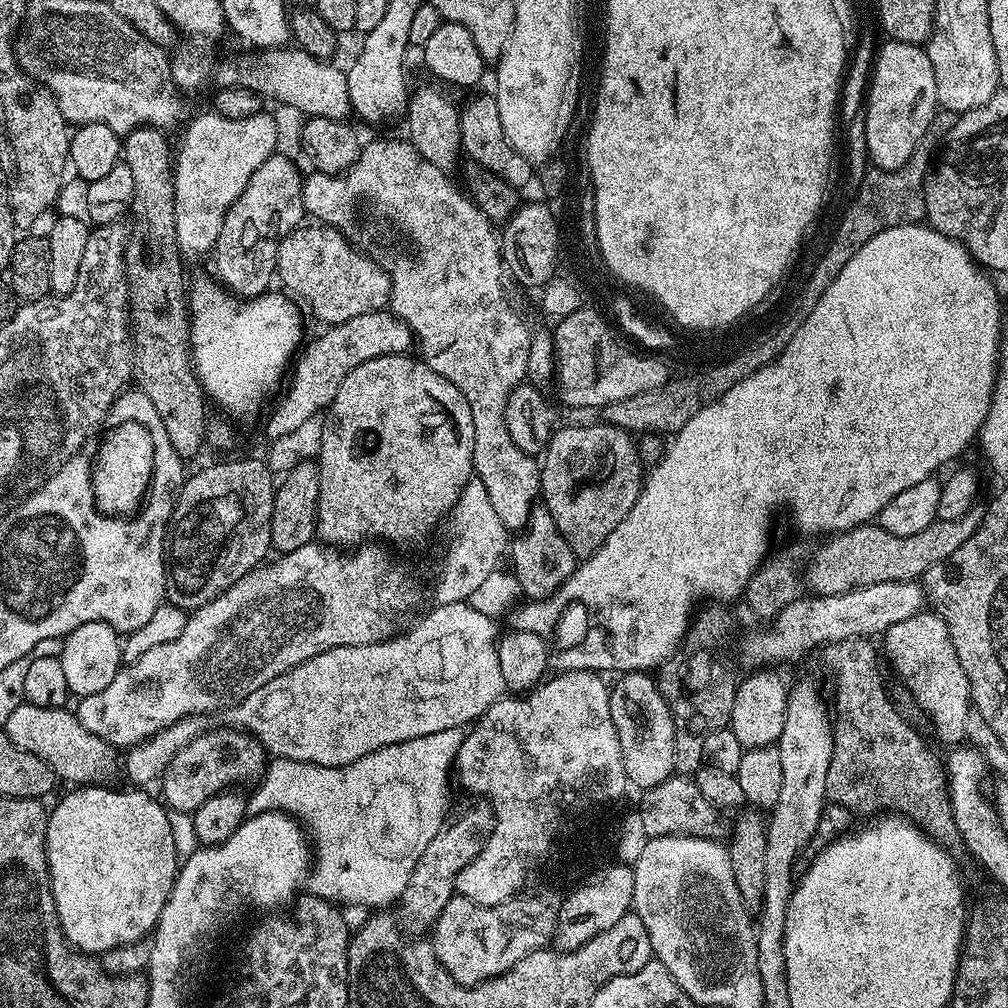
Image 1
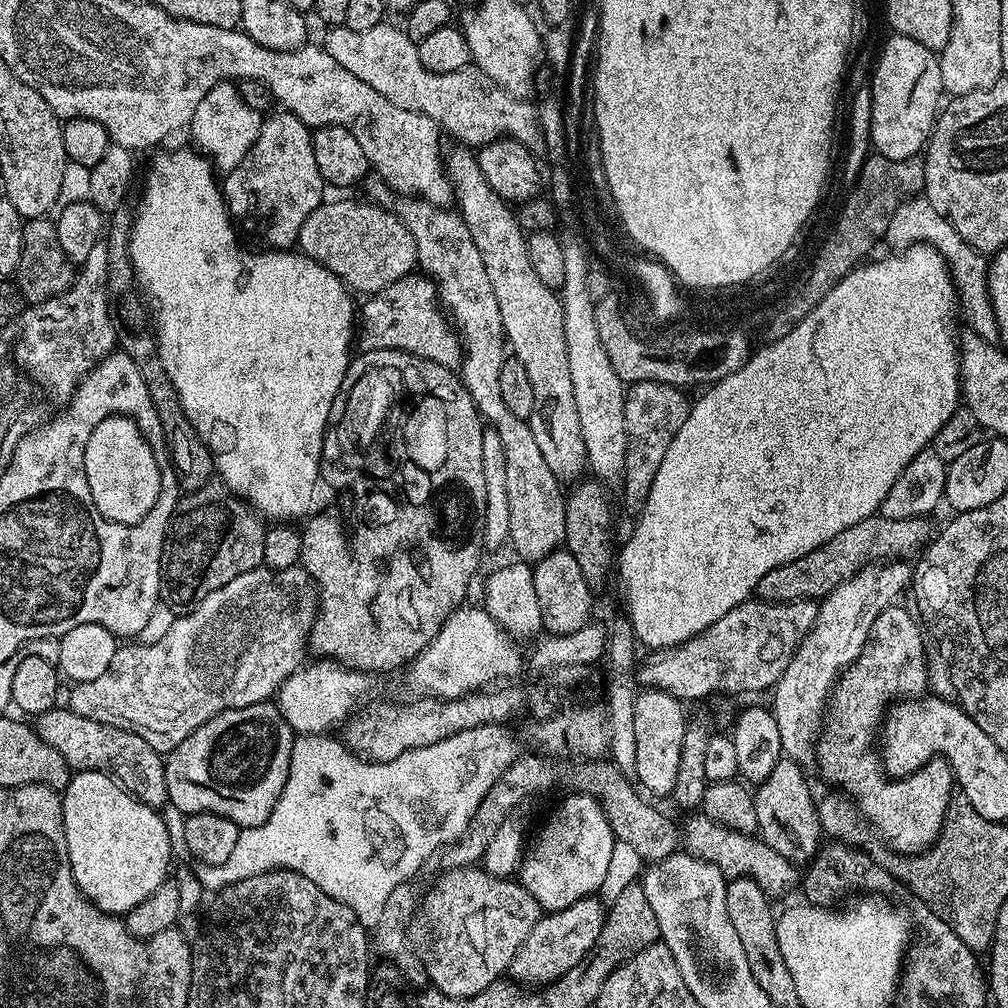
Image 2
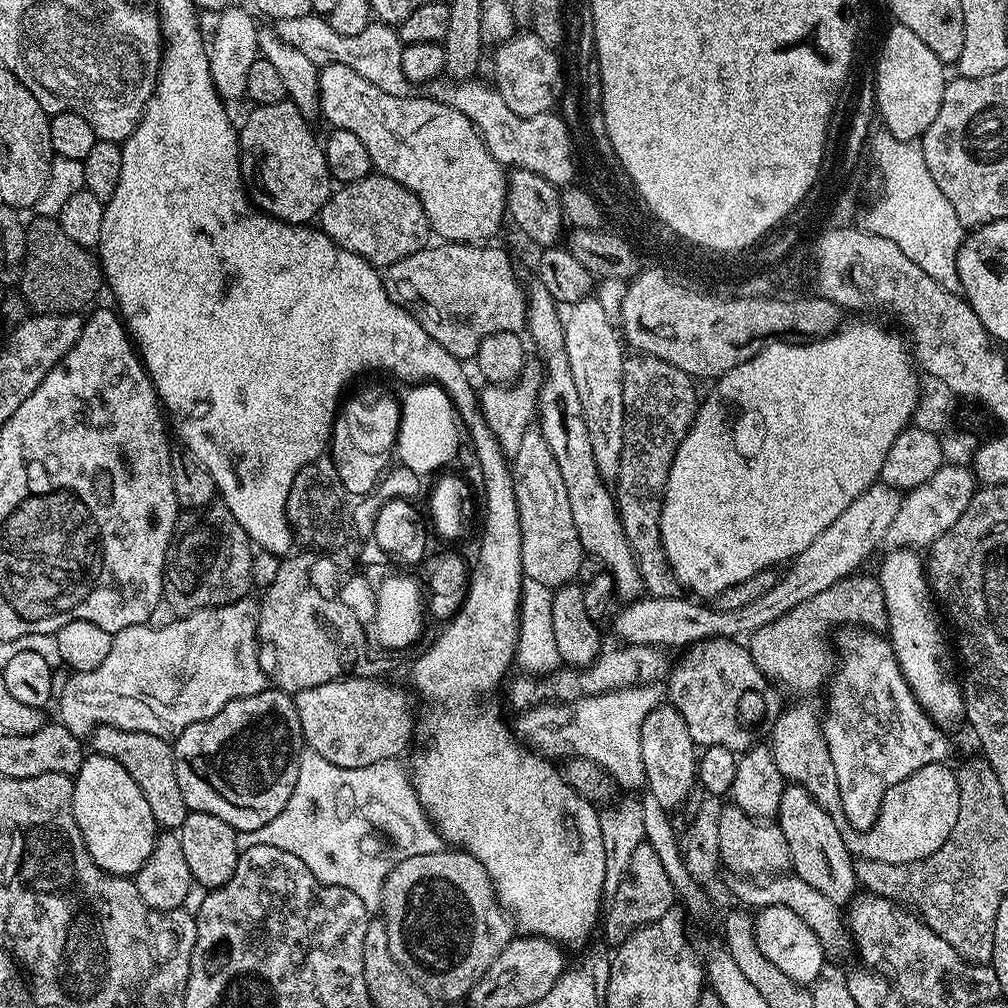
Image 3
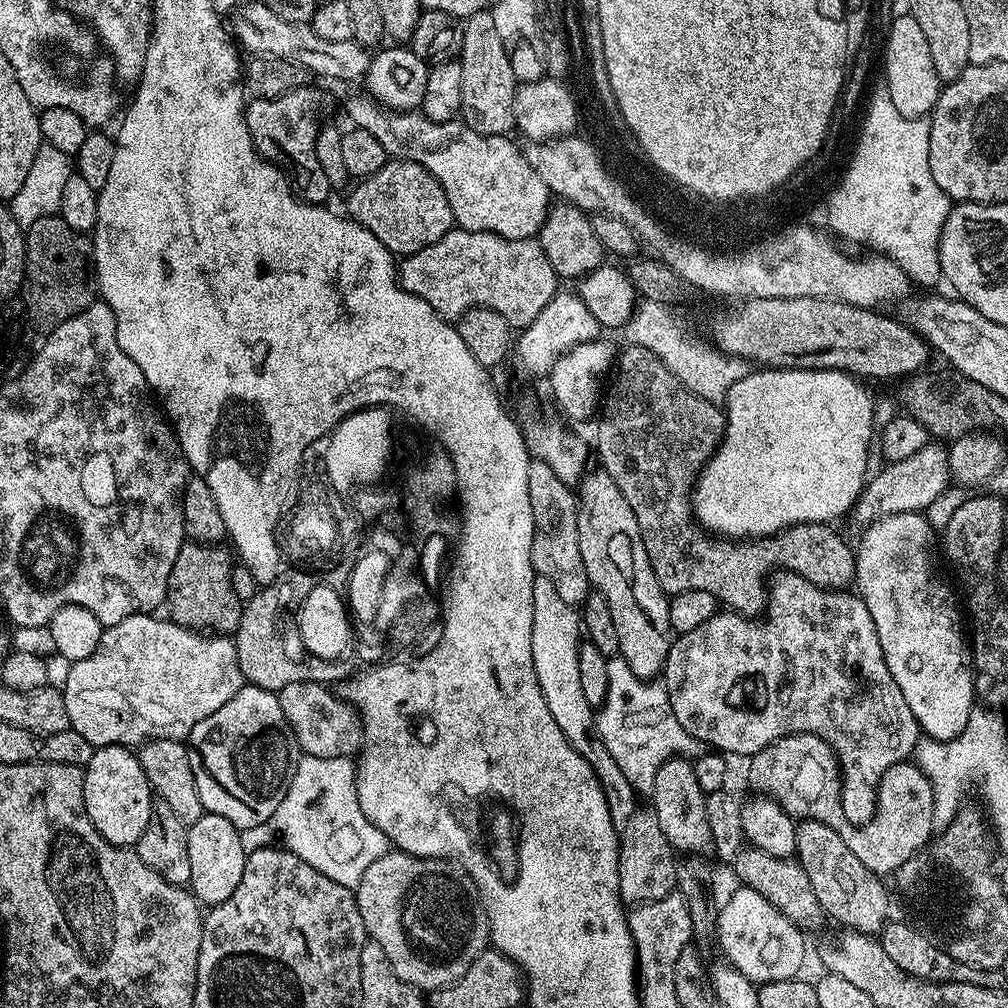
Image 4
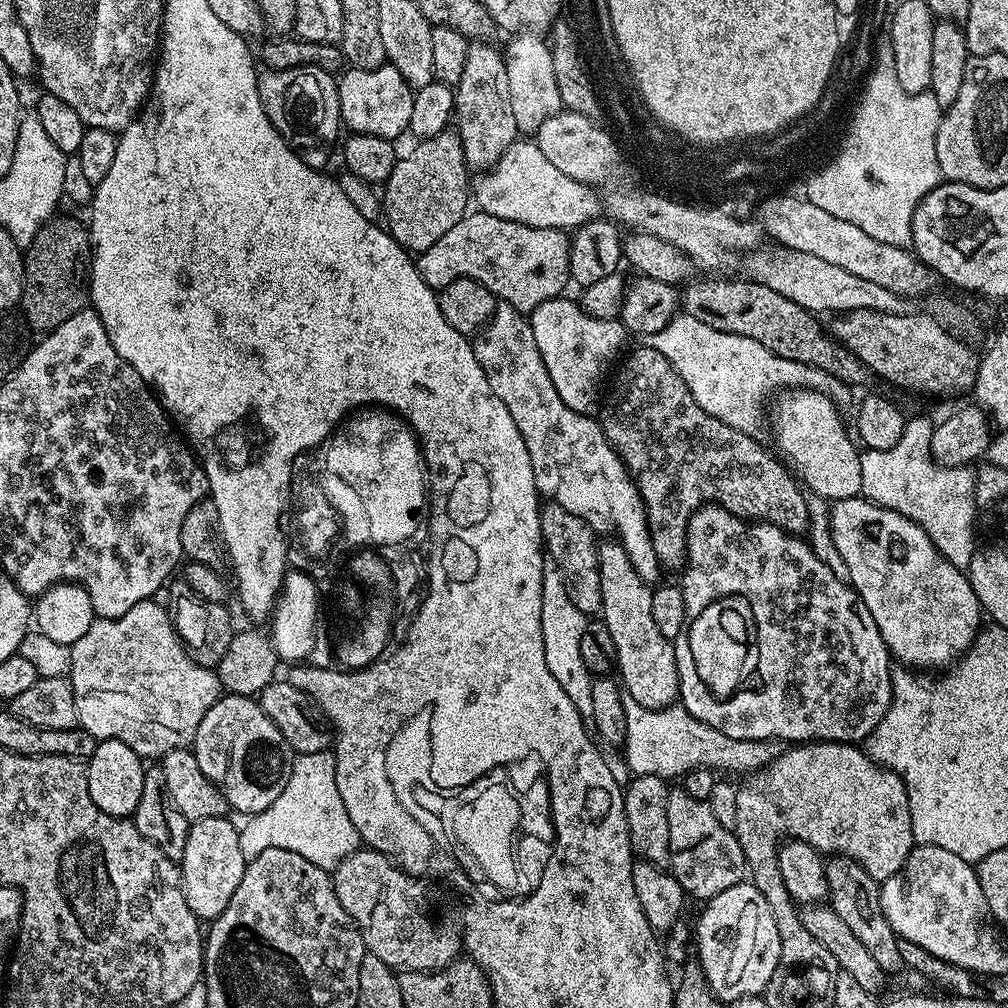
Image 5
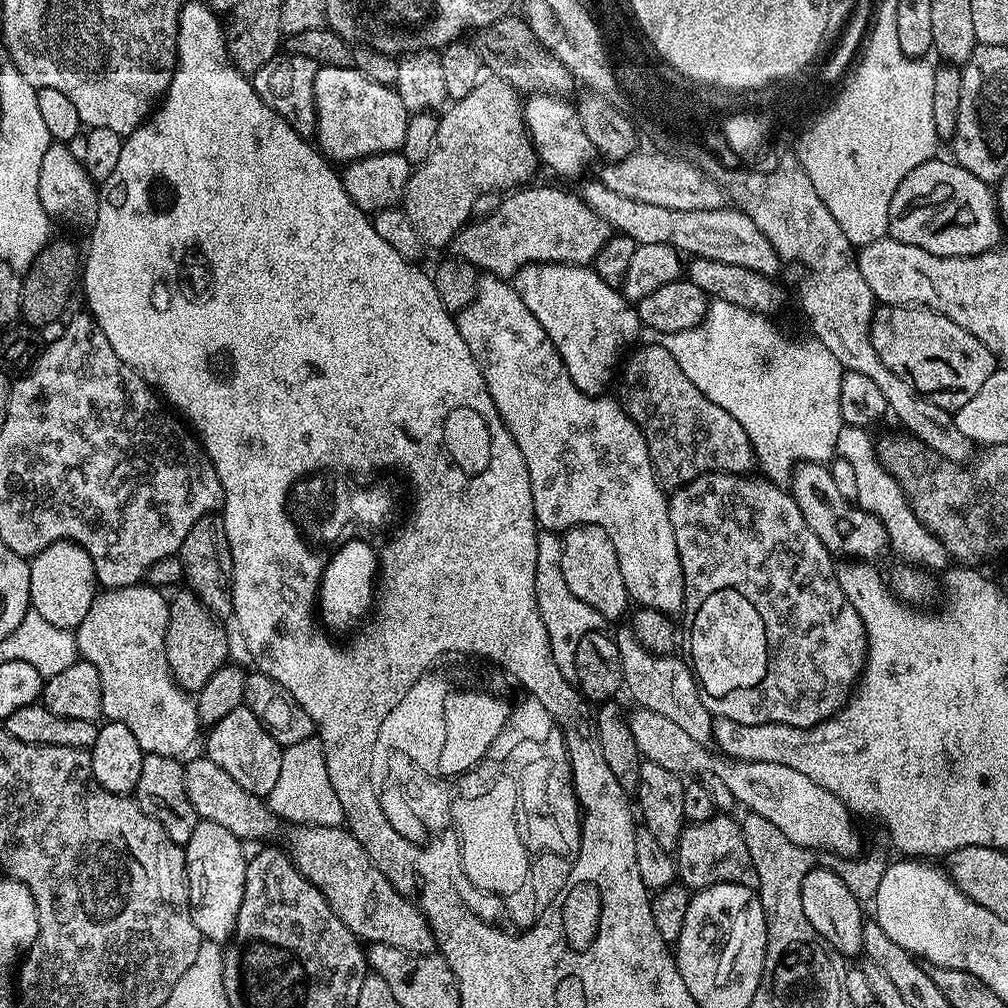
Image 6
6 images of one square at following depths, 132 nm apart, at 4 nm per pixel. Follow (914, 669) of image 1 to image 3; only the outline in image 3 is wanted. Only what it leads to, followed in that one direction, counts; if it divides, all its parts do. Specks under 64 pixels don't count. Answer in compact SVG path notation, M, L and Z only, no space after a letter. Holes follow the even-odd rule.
M873 575L859 576L847 581L846 587L856 592L856 596L850 597L848 601L844 601L843 587L828 588L747 637L746 647L758 670L762 670L764 676L785 689L797 688L800 692L808 692L811 688L823 689L834 668L833 653L830 648L828 653L828 648L824 645L824 631L831 626L832 620L859 622L869 630L883 629L888 623L886 602L879 579ZM796 704L785 710L772 721L770 733L772 757L783 774L785 781L801 784L830 818L842 834L853 857L874 862L894 862L895 864L913 864L933 856L950 838L954 822L958 822L960 813L960 782L955 771L951 772L947 763L941 762L922 766L922 770L910 774L898 786L894 786L880 805L880 813L869 832L856 832L846 822L842 810L842 798L838 782L834 778L834 762L830 750L824 741L824 733L818 723L818 712L808 704Z

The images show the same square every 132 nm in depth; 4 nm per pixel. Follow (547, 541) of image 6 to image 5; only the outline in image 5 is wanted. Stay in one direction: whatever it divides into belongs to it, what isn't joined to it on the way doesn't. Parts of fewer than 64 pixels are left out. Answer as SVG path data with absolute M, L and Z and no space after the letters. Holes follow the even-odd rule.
M545 559L542 574L542 646L546 650L546 666L550 666L550 674L558 681L558 686L566 690L570 702L579 710L580 717L591 721L594 714L592 681L594 676L588 671L582 660L582 634L589 624L589 617L574 602L570 602L570 594L566 594L564 579L552 560Z

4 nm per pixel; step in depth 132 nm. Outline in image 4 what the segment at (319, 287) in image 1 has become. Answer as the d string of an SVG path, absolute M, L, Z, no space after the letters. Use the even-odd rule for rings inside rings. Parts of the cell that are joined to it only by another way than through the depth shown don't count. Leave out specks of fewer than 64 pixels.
M389 159L378 174L365 176L357 184L348 196L347 215L370 230L397 257L409 256L438 242L454 227L442 186L416 160Z

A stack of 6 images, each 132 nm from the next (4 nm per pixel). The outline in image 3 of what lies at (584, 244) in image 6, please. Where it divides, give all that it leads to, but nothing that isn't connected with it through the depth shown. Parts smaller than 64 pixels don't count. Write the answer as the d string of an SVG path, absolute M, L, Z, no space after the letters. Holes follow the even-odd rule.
M440 242L435 246L429 246L418 250L414 254L410 254L406 258L402 258L398 262L394 262L391 266L383 269L384 289L388 297L398 306L407 308L409 312L415 316L416 321L426 330L426 334L430 334L430 338L434 338L434 342L438 342L438 346L442 346L450 354L454 354L462 362L475 357L478 346L486 337L495 332L518 332L523 333L528 323L528 297L526 295L525 285L520 285L520 280L516 277L516 268L512 265L512 260L500 248L488 248L492 246L481 246L479 243L474 244L457 244L455 242Z

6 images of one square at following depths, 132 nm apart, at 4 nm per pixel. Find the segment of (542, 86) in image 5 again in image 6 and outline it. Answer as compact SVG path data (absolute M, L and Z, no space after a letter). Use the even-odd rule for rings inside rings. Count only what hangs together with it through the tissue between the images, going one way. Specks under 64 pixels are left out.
M532 94L524 104L524 122L528 125L528 134L538 153L541 165L553 168L560 176L580 176L584 167L594 157L590 138L582 130L582 118L578 118L576 104L562 96L542 96Z

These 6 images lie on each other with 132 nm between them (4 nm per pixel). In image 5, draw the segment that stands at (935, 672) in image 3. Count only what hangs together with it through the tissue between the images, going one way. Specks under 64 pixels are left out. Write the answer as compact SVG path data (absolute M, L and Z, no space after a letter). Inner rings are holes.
M863 495L835 501L829 507L827 523L832 531L832 544L848 571L847 583L860 595L862 602L866 602L866 610L870 610L889 653L895 659L897 656L901 665L912 670L944 670L968 651L982 627L978 594L974 594L974 586L967 575L961 569L950 566L946 558L942 558L922 526L894 510L873 504L864 499Z

